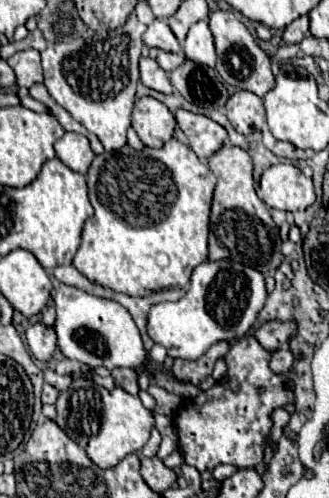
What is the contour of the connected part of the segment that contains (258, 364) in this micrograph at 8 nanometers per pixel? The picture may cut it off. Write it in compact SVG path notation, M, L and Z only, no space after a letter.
M252 334L234 340L230 352L226 354L226 366L228 366L226 376L220 382L216 382L210 390L200 392L196 398L188 400L176 410L174 422L178 430L180 452L188 466L194 466L198 472L204 470L212 472L218 464L234 464L238 468L254 468L262 464L264 440L272 432L272 412L276 408L284 408L286 404L294 402L294 392L292 388L286 386L286 378L282 374L272 372L268 362L270 362L270 352Z

